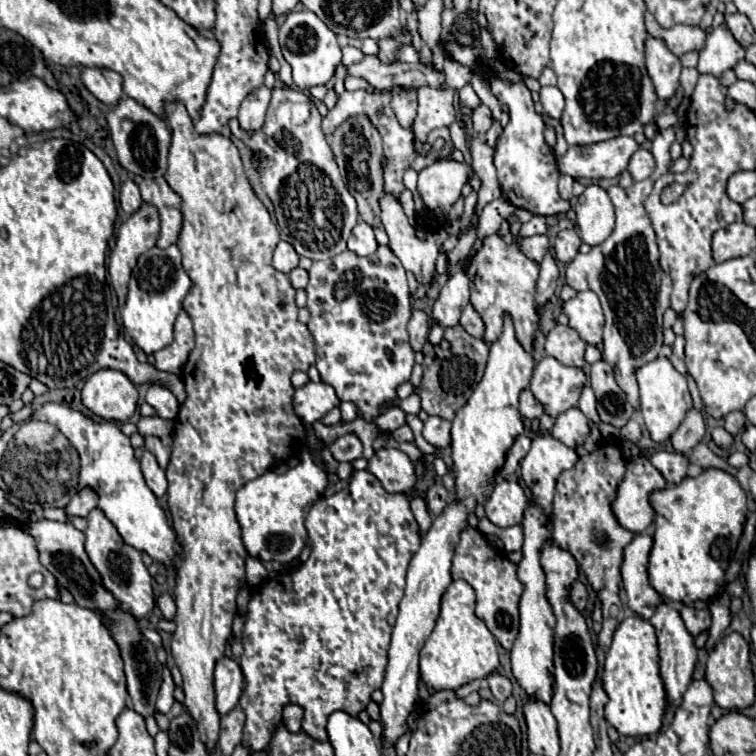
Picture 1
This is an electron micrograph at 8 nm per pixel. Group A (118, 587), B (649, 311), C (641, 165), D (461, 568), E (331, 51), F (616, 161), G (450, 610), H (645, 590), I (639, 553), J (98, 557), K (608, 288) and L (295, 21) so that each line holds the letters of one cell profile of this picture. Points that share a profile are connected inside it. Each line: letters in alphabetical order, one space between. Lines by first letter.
A J
B K
C
D
E L
F
G
H I

